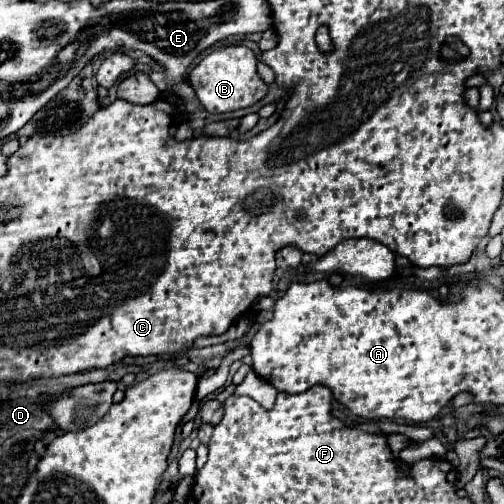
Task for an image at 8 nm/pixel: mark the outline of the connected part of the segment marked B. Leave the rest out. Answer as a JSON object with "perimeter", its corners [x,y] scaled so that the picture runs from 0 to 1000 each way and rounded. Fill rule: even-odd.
{"perimeter":[[[452,91],[405,111],[401,123],[373,143],[369,163],[385,175],[401,210],[421,226],[496,214],[532,187],[532,167],[516,155],[508,127],[512,111],[492,91]]]}

